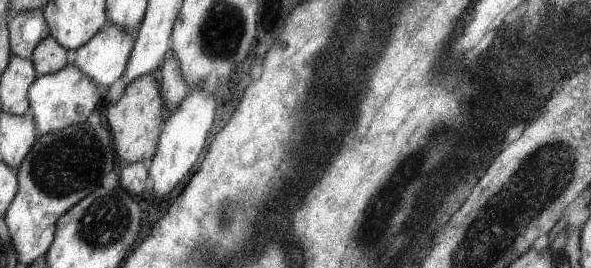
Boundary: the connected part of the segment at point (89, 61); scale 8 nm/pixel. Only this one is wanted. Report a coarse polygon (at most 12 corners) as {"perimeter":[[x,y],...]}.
{"perimeter":[[109,23],[74,66],[100,86],[126,74],[135,36]]}

